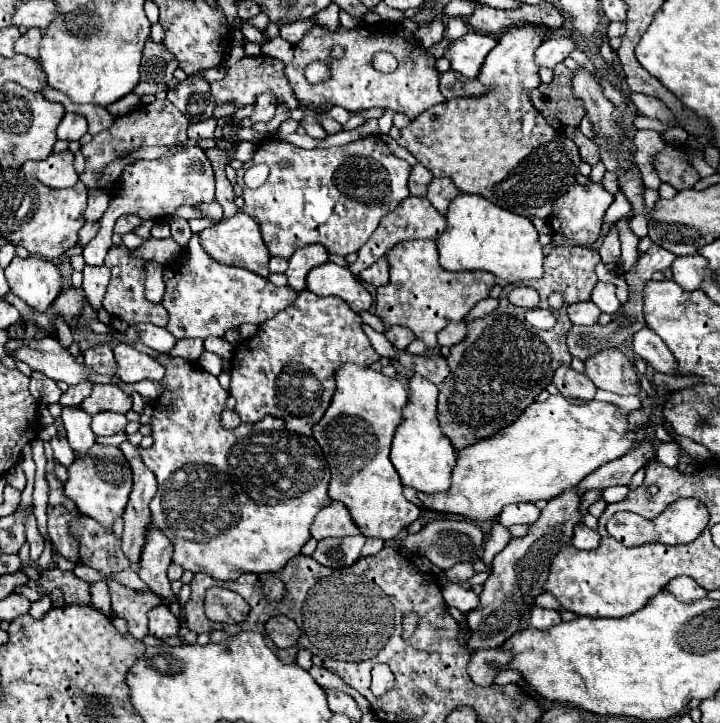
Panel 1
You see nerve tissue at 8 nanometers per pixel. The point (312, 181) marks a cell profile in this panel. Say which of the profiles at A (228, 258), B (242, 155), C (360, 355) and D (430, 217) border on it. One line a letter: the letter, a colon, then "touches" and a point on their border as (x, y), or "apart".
A: touches (259, 230)
B: touches (253, 155)
C: apart
D: touches (379, 222)

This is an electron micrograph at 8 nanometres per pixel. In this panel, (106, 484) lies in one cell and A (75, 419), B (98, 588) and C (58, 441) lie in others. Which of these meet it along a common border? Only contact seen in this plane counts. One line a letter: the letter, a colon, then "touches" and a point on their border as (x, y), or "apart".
A: touches (85, 453)
B: apart
C: touches (73, 460)

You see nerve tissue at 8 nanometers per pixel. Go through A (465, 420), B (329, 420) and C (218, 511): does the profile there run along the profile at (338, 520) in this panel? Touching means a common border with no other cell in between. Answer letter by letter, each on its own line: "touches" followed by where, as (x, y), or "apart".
A: apart
B: touches (349, 514)
C: touches (315, 517)

